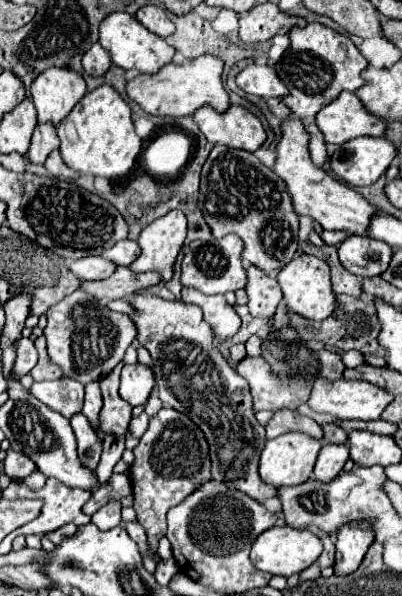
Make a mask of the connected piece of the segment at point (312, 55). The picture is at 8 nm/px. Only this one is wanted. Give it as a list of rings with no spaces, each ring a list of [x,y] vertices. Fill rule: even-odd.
[[[308,23],[306,27],[294,27],[290,31],[292,45],[282,55],[282,59],[276,65],[278,77],[288,87],[288,97],[284,97],[284,103],[290,107],[290,111],[300,117],[306,131],[310,133],[310,155],[316,165],[324,165],[326,161],[326,141],[322,131],[316,125],[316,113],[330,105],[342,91],[356,91],[364,85],[364,79],[360,77],[362,69],[368,67],[368,61],[362,57],[362,53],[356,49],[356,45],[346,37],[336,33],[330,27],[324,27],[320,23]]]

